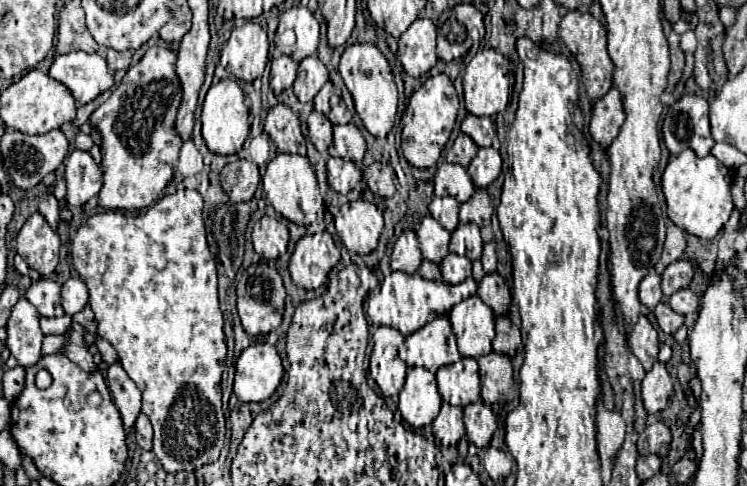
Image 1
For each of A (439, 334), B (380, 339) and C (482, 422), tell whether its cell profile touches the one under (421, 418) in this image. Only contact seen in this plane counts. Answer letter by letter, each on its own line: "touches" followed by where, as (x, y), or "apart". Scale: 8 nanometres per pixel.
A: touches (424, 367)
B: touches (404, 383)
C: apart

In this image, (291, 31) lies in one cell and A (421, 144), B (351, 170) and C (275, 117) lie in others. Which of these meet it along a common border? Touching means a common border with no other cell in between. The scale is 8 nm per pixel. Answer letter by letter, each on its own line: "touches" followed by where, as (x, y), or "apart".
A: apart
B: apart
C: apart

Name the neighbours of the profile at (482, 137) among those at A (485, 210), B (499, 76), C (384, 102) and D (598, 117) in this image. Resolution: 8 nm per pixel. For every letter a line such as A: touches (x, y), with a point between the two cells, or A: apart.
A: apart
B: touches (481, 115)
C: apart
D: apart

